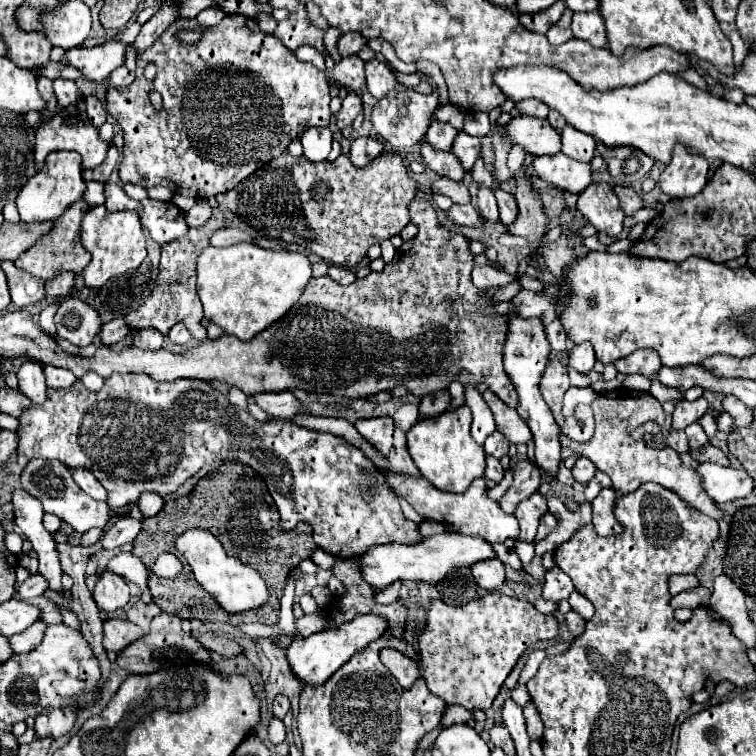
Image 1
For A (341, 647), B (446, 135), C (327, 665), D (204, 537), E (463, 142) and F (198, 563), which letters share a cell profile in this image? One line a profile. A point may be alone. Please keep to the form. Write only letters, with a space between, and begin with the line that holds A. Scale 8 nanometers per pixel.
A C
B
D F
E

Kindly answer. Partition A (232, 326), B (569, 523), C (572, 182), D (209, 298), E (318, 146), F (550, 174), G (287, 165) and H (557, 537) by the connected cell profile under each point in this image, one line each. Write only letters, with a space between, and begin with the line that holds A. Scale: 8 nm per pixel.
A D
B H
C F
E
G

